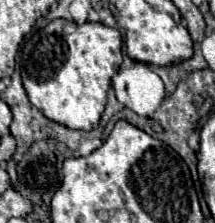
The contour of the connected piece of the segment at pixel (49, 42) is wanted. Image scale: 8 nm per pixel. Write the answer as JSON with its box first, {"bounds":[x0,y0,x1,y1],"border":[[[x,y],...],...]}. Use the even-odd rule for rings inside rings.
{"bounds":[22,20,122,132],"border":[[[54,20],[46,28],[38,30],[22,48],[22,82],[28,92],[28,98],[36,108],[44,112],[50,120],[68,126],[72,130],[90,132],[98,128],[106,106],[106,94],[112,82],[112,76],[122,64],[122,36],[116,28],[86,22],[78,26],[72,20]]]}

